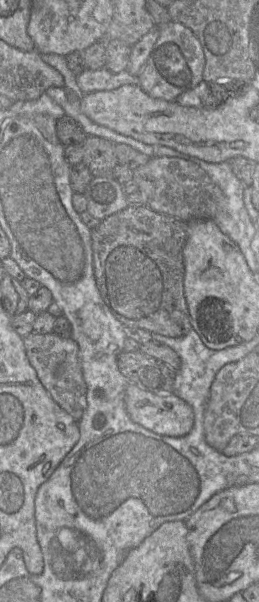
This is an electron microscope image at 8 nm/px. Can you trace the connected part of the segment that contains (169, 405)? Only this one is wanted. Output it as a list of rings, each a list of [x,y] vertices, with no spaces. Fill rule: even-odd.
[[[129,383],[124,399],[131,419],[157,434],[182,437],[193,427],[192,407],[175,393],[153,393]]]

